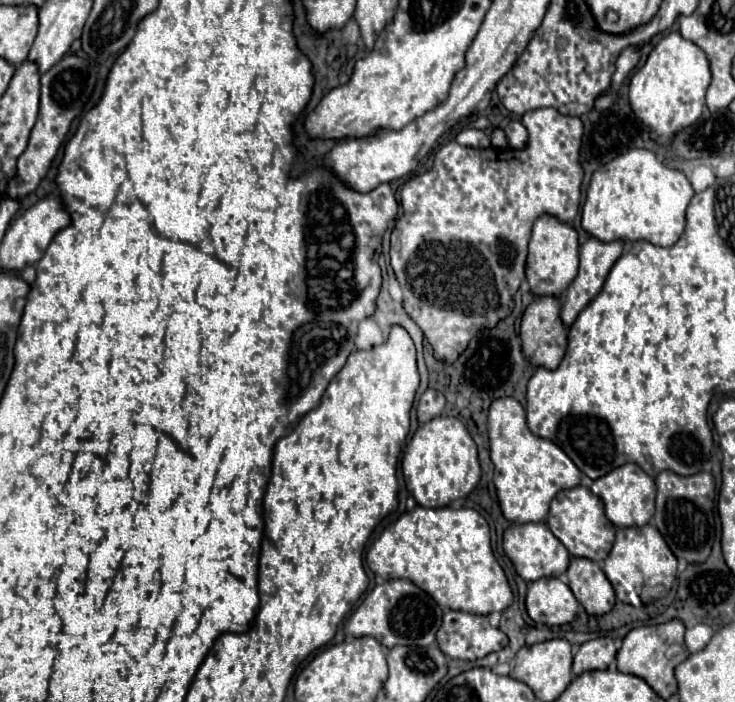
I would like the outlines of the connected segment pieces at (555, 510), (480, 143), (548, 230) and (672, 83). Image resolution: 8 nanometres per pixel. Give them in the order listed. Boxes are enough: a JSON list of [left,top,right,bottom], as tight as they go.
[[548,487,616,563],[456,129,490,149],[526,215,578,297],[630,33,710,147]]

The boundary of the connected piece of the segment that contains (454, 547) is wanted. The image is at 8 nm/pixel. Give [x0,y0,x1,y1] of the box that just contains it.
[366,507,512,615]

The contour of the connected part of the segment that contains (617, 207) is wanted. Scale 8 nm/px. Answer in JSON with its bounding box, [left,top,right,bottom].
[582,149,694,247]

